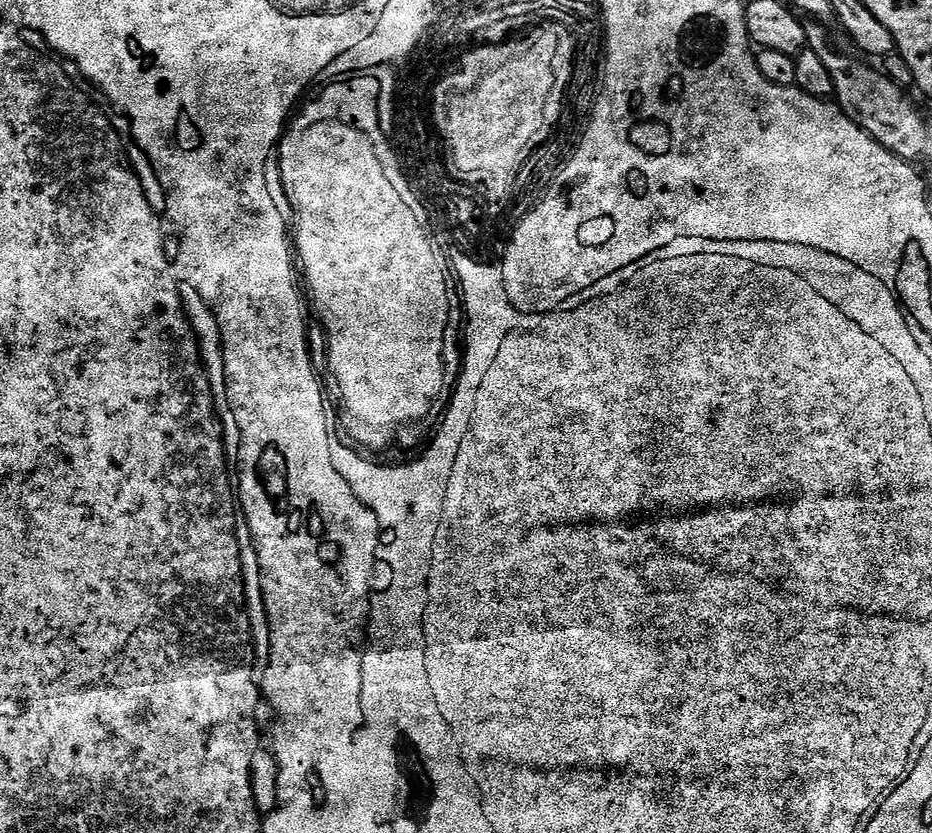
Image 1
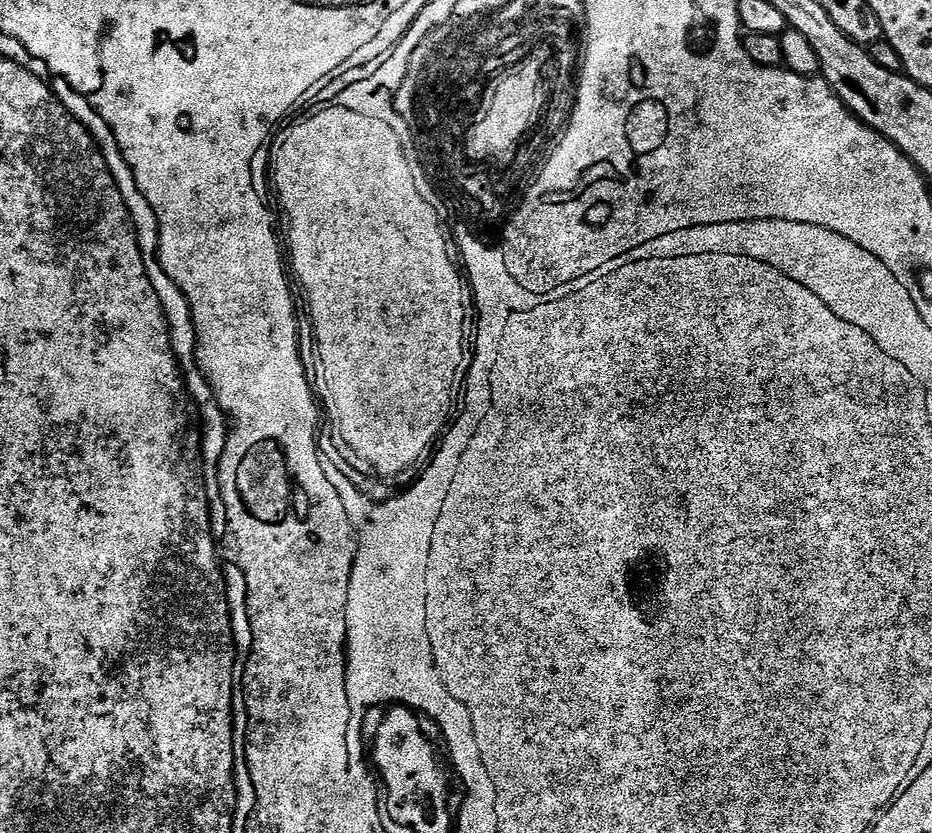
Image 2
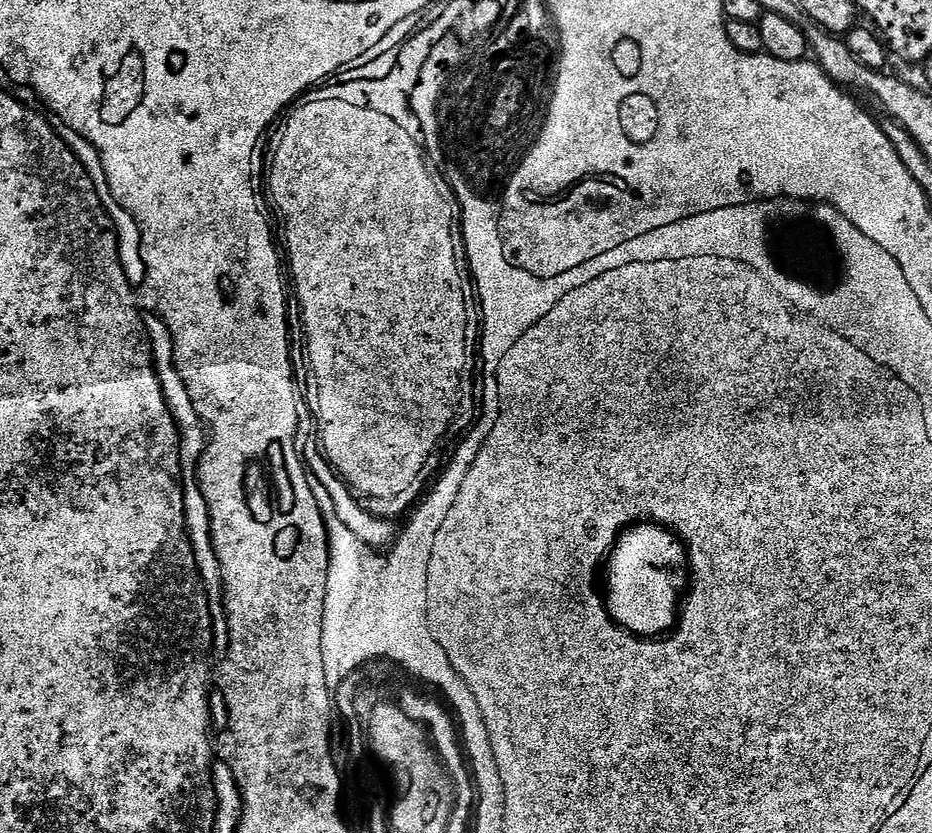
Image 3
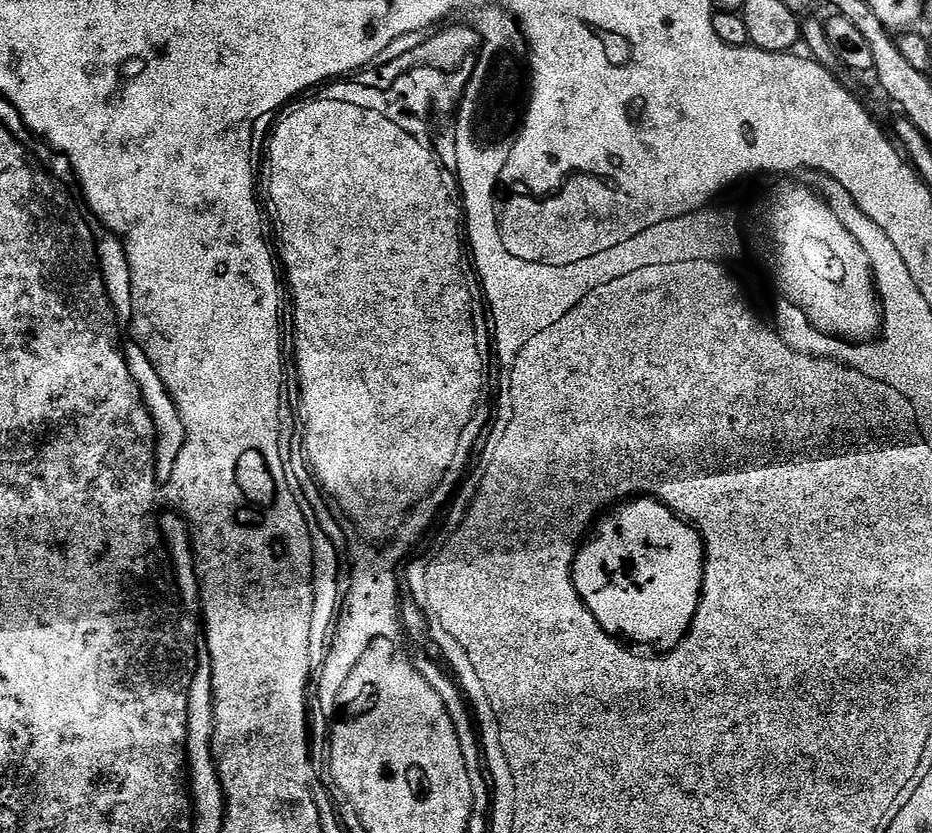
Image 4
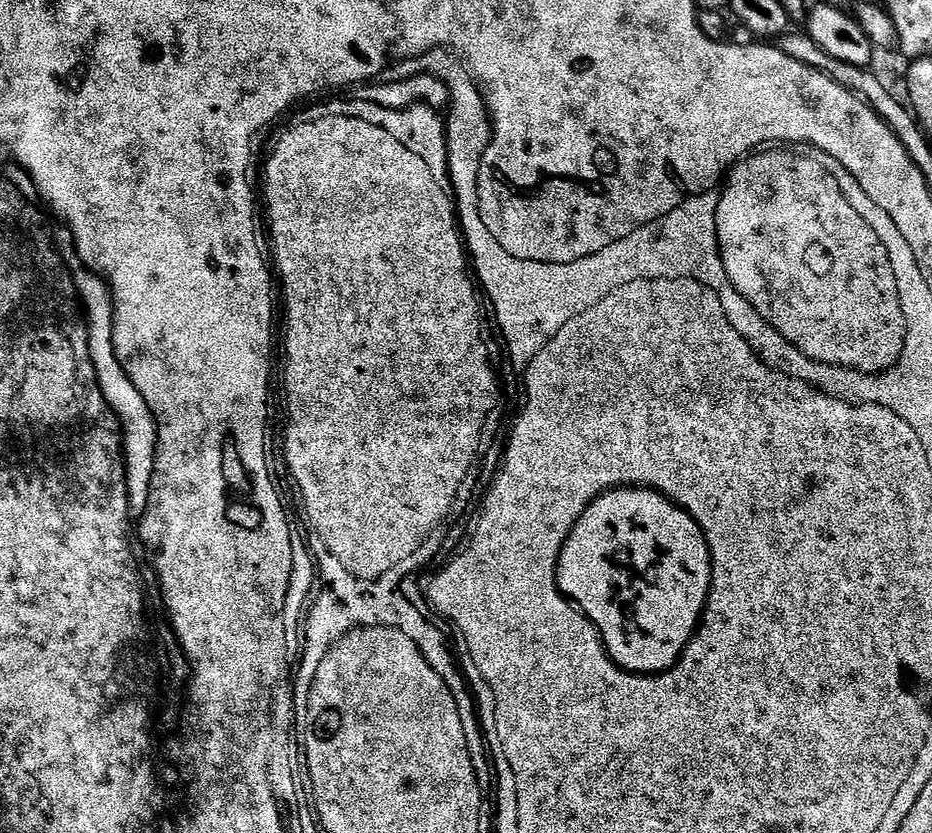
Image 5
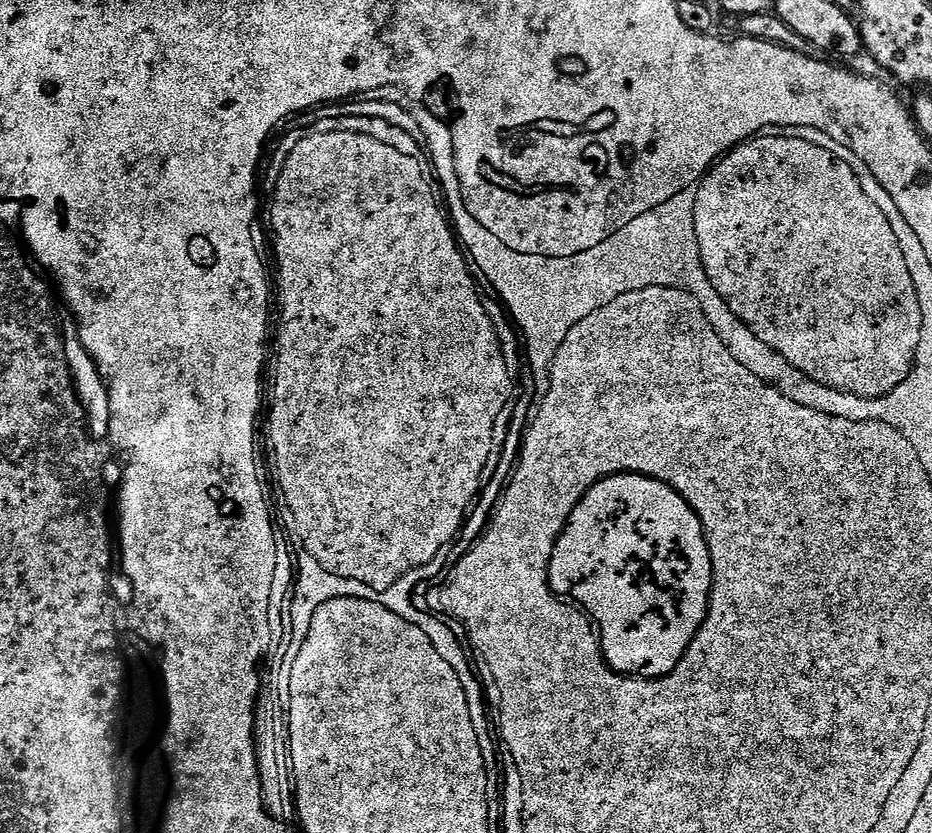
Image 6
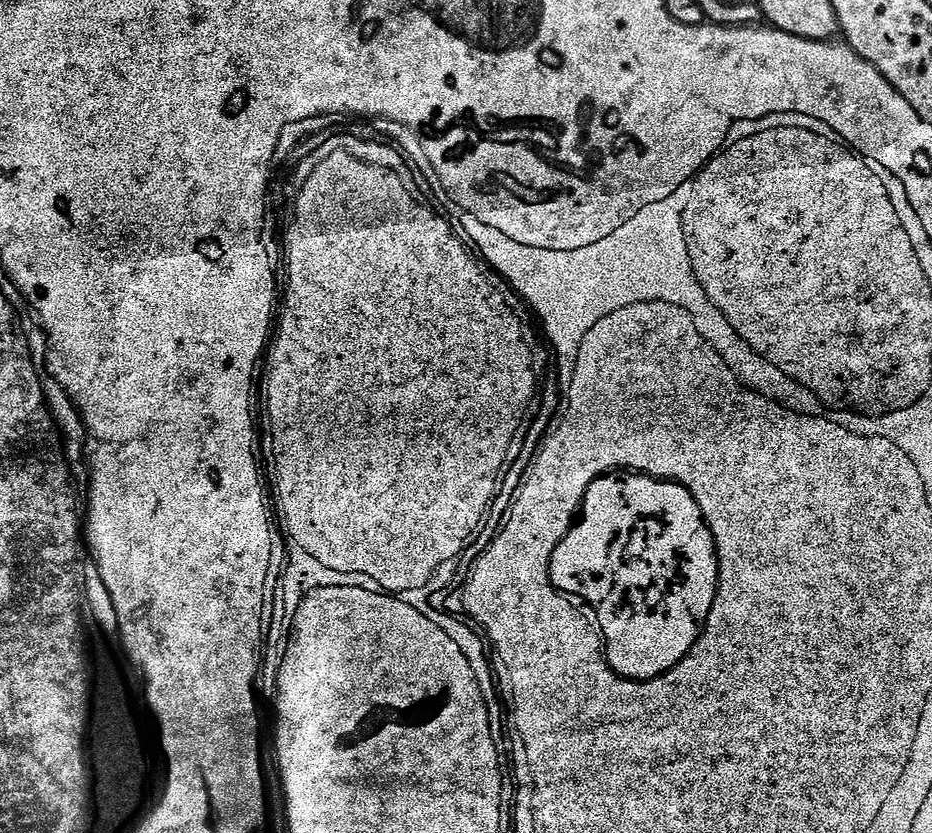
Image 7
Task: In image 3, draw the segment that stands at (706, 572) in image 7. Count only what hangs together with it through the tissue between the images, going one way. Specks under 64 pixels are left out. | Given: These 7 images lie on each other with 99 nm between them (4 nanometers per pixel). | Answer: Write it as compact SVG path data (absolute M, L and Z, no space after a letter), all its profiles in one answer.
M645 522L635 525L620 533L620 538L606 561L606 572L607 568L606 607L609 616L627 632L641 638L660 638L671 633L678 623L678 613L682 607L682 593L686 588L688 550L684 547L683 540L672 529L658 524Z

